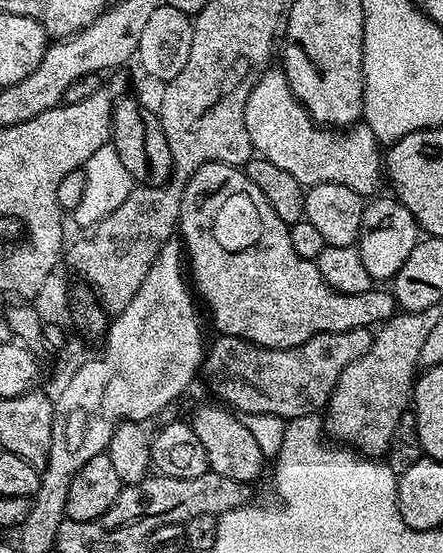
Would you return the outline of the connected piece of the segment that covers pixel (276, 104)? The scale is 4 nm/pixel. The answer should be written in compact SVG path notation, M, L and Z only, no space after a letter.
M265 69L252 82L252 90L244 105L244 123L252 141L253 151L259 157L270 160L270 164L278 164L278 168L290 172L290 176L294 176L294 180L298 180L306 188L318 184L346 184L346 188L358 192L361 196L375 195L375 190L380 186L380 178L382 182L382 143L376 139L374 132L370 132L370 128L363 124L344 129L321 126L294 96L283 69L272 69Z

